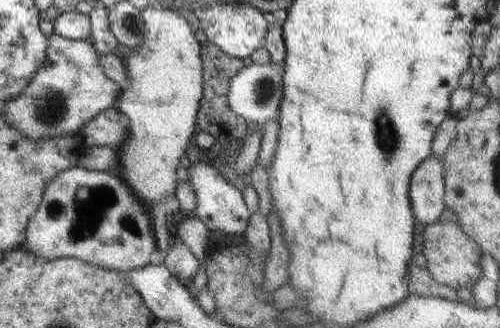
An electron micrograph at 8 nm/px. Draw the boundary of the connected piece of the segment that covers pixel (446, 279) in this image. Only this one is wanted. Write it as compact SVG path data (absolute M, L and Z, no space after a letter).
M447 210L447 214L432 227L427 227L427 234L423 239L423 253L426 257L427 270L438 280L438 283L452 289L463 287L473 288L482 277L480 260L483 249L462 229L455 213Z

